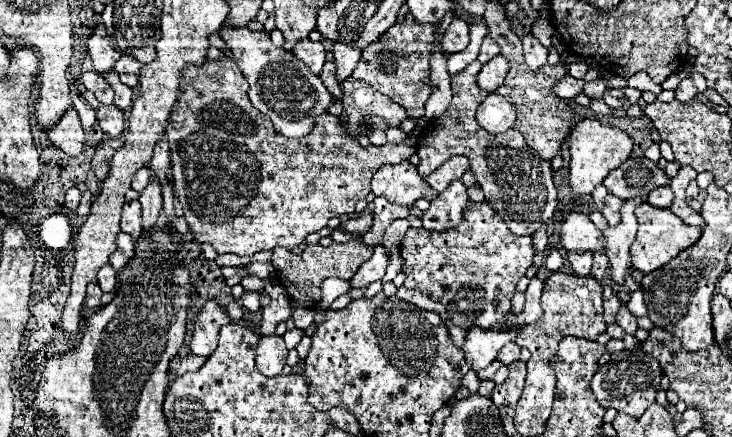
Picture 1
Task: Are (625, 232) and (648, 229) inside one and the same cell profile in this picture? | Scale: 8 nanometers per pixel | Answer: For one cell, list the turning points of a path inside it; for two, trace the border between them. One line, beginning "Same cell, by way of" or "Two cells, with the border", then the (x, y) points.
Two cells, with the border (632, 266), (630, 249), (638, 232), (638, 220), (635, 216), (635, 210), (639, 204), (646, 201)

